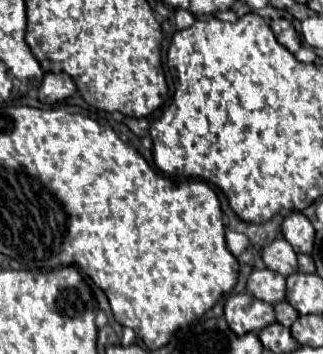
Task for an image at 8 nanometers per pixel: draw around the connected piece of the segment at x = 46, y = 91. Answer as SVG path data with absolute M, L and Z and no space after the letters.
M60 72L60 74L46 74L44 82L40 84L40 102L42 104L56 104L70 98L76 92L74 80Z

